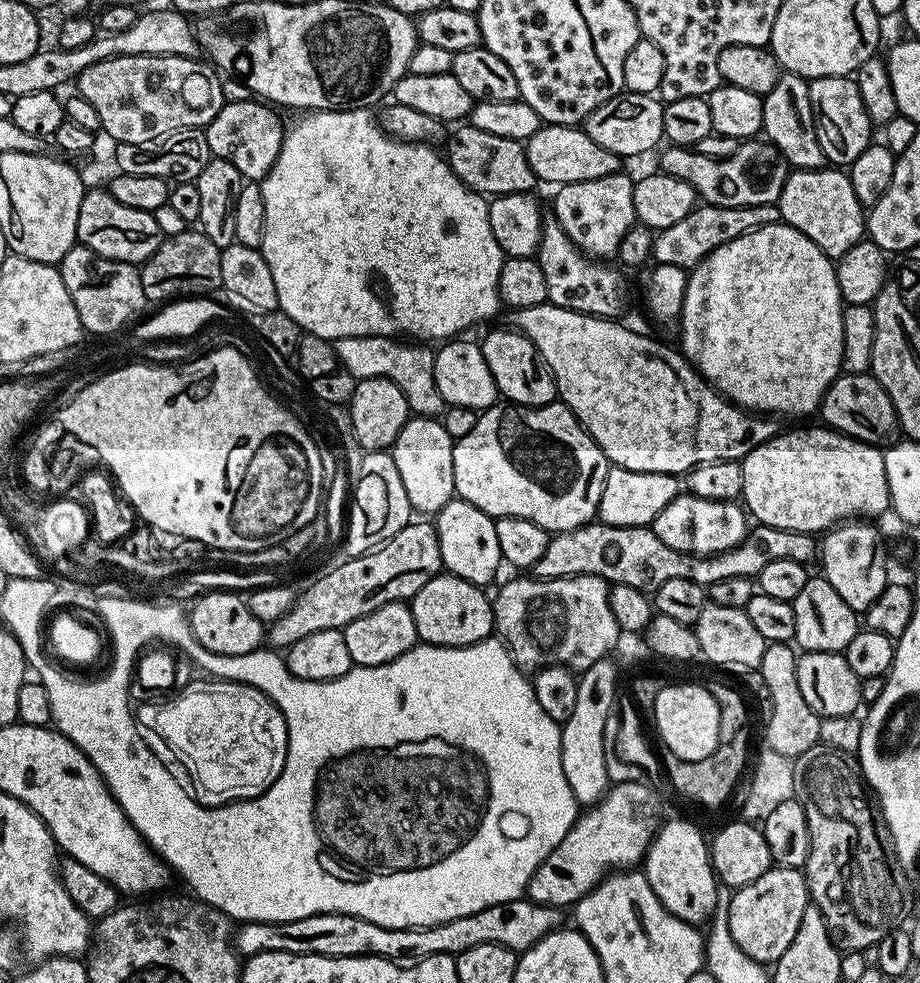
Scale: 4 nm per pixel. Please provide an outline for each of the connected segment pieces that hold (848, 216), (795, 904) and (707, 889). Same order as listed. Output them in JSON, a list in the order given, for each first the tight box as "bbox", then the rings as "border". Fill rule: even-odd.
[{"bbox":[778,166,866,258],"border":[[[836,166],[789,171],[778,201],[780,219],[806,234],[830,258],[839,258],[866,236],[866,208],[858,202],[847,171]]]},{"bbox":[728,866,810,966],"border":[[[773,866],[762,878],[732,892],[728,911],[728,925],[734,942],[750,958],[765,966],[775,965],[786,954],[786,946],[794,942],[802,914],[810,906],[808,882],[798,868]]]},{"bbox":[642,819,718,926],"border":[[[665,819],[642,861],[642,871],[654,894],[658,894],[658,902],[662,902],[674,918],[682,918],[682,922],[697,926],[707,925],[711,921],[716,912],[718,881],[712,868],[709,841],[706,836],[704,840],[698,825],[688,820]]]}]

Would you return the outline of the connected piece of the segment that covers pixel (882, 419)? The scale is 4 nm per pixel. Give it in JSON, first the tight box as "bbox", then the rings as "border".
{"bbox":[818,374,902,446],"border":[[[871,374],[837,376],[836,381],[826,390],[818,416],[824,419],[821,421],[827,427],[835,428],[837,432],[843,432],[845,436],[852,436],[864,444],[891,446],[897,443],[902,432],[894,402],[890,402],[890,394],[886,394],[884,387]]]}

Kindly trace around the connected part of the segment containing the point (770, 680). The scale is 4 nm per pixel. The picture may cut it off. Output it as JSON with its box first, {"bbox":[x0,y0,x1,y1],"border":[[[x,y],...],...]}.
{"bbox":[758,643,822,758],"border":[[[791,643],[768,644],[762,654],[762,662],[758,669],[759,683],[766,686],[773,702],[773,717],[767,720],[767,747],[773,748],[778,754],[795,758],[810,750],[820,741],[820,722],[822,717],[802,698],[802,690],[798,686],[798,666],[796,665],[797,649]]]}

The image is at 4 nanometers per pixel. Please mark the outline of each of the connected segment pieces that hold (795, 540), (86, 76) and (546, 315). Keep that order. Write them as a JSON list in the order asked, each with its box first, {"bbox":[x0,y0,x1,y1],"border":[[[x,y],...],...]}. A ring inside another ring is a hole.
[{"bbox":[530,522,818,594],"border":[[[593,522],[583,524],[572,532],[555,533],[548,541],[546,554],[538,558],[530,572],[533,577],[542,580],[557,580],[563,576],[600,576],[609,585],[625,584],[652,594],[658,586],[662,586],[662,582],[670,582],[670,578],[690,578],[690,582],[707,586],[722,582],[722,578],[759,577],[760,572],[770,562],[778,562],[778,558],[790,558],[808,566],[817,556],[818,540],[815,535],[778,530],[765,524],[753,527],[738,546],[722,554],[695,556],[666,546],[666,542],[662,542],[662,538],[658,538],[651,527],[619,528]]]},{"bbox":[74,56,226,144],"border":[[[115,56],[86,66],[86,70],[76,77],[74,88],[86,102],[90,102],[90,106],[94,106],[94,110],[98,110],[103,135],[108,135],[116,144],[137,144],[150,142],[150,138],[158,138],[170,130],[207,128],[226,102],[219,78],[211,63],[191,56]]]},{"bbox":[511,304,778,474],"border":[[[539,304],[538,306],[526,306],[525,308],[515,309],[511,313],[511,327],[515,331],[522,333],[538,350],[540,357],[546,362],[546,366],[552,372],[552,377],[556,379],[556,390],[559,399],[566,407],[571,410],[580,420],[580,425],[592,436],[592,441],[604,452],[604,457],[617,468],[634,470],[635,472],[671,472],[673,474],[687,474],[700,464],[709,464],[710,462],[737,462],[744,460],[750,450],[762,446],[770,438],[778,435],[777,421],[771,415],[761,414],[759,412],[750,412],[739,408],[731,400],[727,400],[721,392],[717,392],[699,372],[693,368],[688,357],[683,351],[671,348],[668,344],[663,344],[660,340],[655,340],[652,336],[643,336],[640,332],[635,332],[632,328],[627,328],[624,324],[616,324],[615,319],[605,318],[603,316],[587,316],[574,310],[566,310],[562,306],[553,304]]]}]

